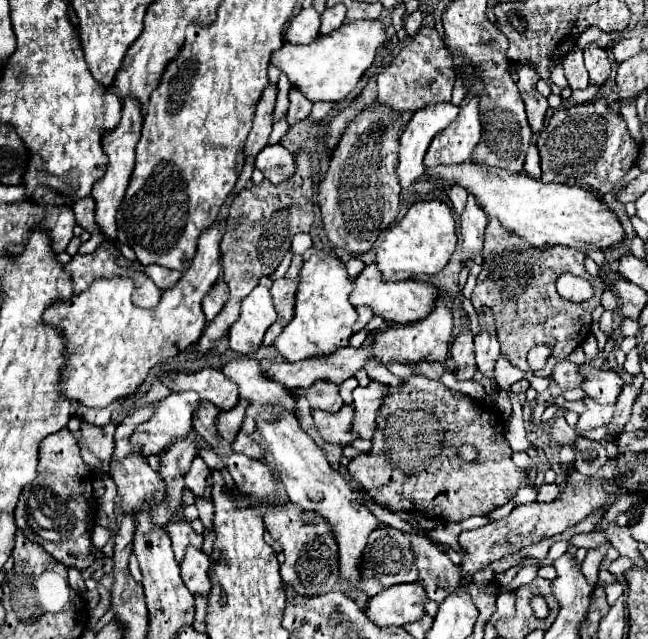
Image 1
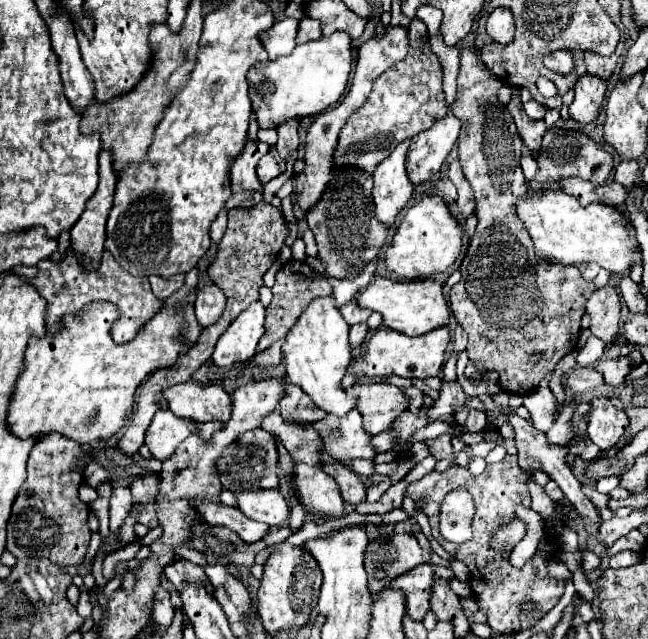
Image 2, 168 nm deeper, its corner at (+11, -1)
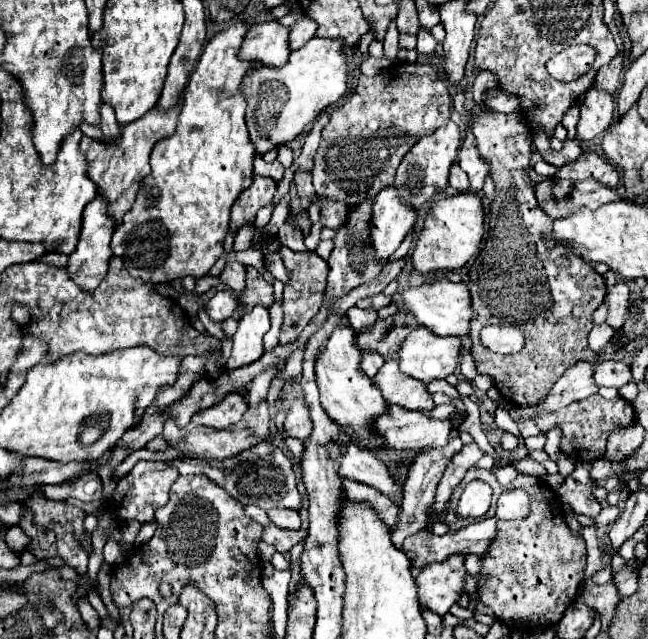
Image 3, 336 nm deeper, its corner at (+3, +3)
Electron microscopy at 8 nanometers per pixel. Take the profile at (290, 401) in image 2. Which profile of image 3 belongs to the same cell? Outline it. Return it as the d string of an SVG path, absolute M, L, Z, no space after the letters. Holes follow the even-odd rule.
M298 396L292 400L292 406L286 414L284 428L290 436L296 436L300 440L306 440L312 434L312 420L310 420L310 412L304 402L304 396Z

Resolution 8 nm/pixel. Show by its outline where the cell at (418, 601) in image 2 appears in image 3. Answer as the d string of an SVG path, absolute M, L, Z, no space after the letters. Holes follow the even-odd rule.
M454 554L442 562L432 562L420 568L416 576L420 604L434 614L444 616L464 592L464 556Z

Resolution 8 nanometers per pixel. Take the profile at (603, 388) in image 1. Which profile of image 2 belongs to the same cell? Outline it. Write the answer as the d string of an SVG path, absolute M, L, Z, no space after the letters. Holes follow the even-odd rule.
M598 396L590 400L594 410L588 412L590 424L588 424L588 438L600 446L600 450L608 450L616 446L616 442L622 438L624 430L628 428L628 416L624 410L616 408L608 398Z

